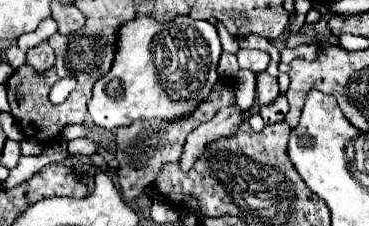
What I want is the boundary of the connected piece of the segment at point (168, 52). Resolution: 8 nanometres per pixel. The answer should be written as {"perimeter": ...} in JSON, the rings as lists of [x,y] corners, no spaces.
{"perimeter":[[[137,16],[137,20],[119,30],[115,62],[109,74],[93,86],[93,98],[89,102],[93,122],[99,128],[117,130],[145,118],[175,122],[189,116],[203,100],[207,100],[211,88],[215,88],[221,52],[219,34],[207,20],[177,16],[171,22],[159,24],[149,16]]]}

